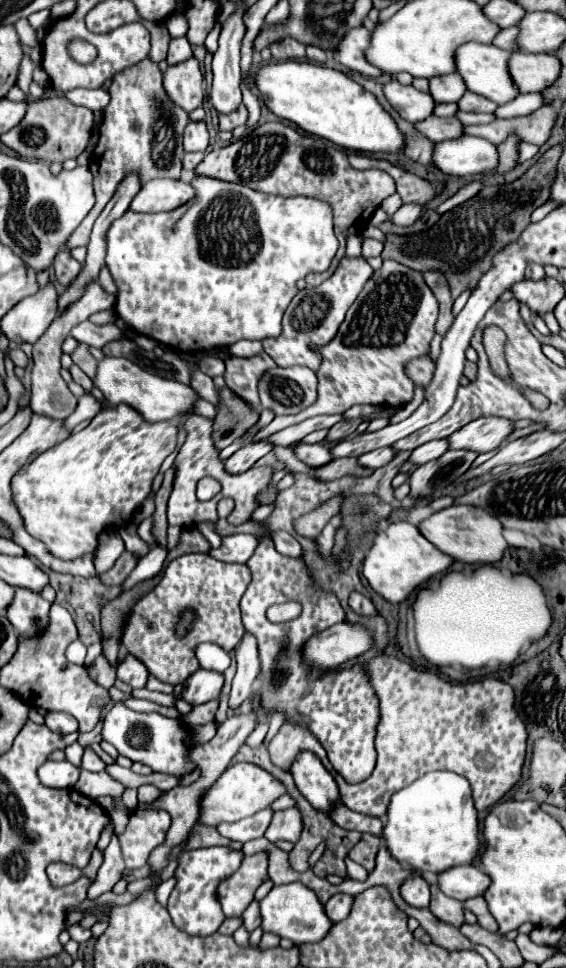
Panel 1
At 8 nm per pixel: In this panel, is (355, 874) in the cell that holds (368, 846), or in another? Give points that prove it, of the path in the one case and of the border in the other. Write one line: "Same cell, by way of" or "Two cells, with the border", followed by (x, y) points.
Two cells, with the border (348, 857), (351, 858), (354, 862), (362, 865), (369, 873)

